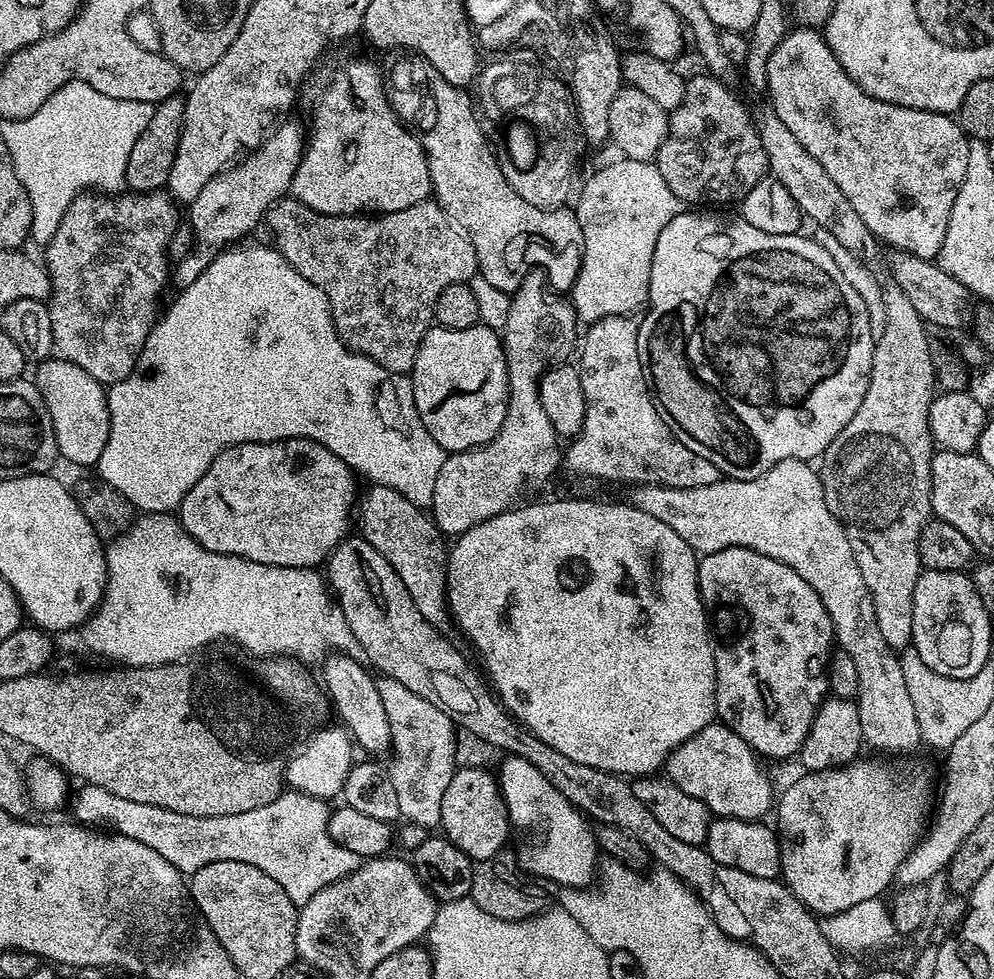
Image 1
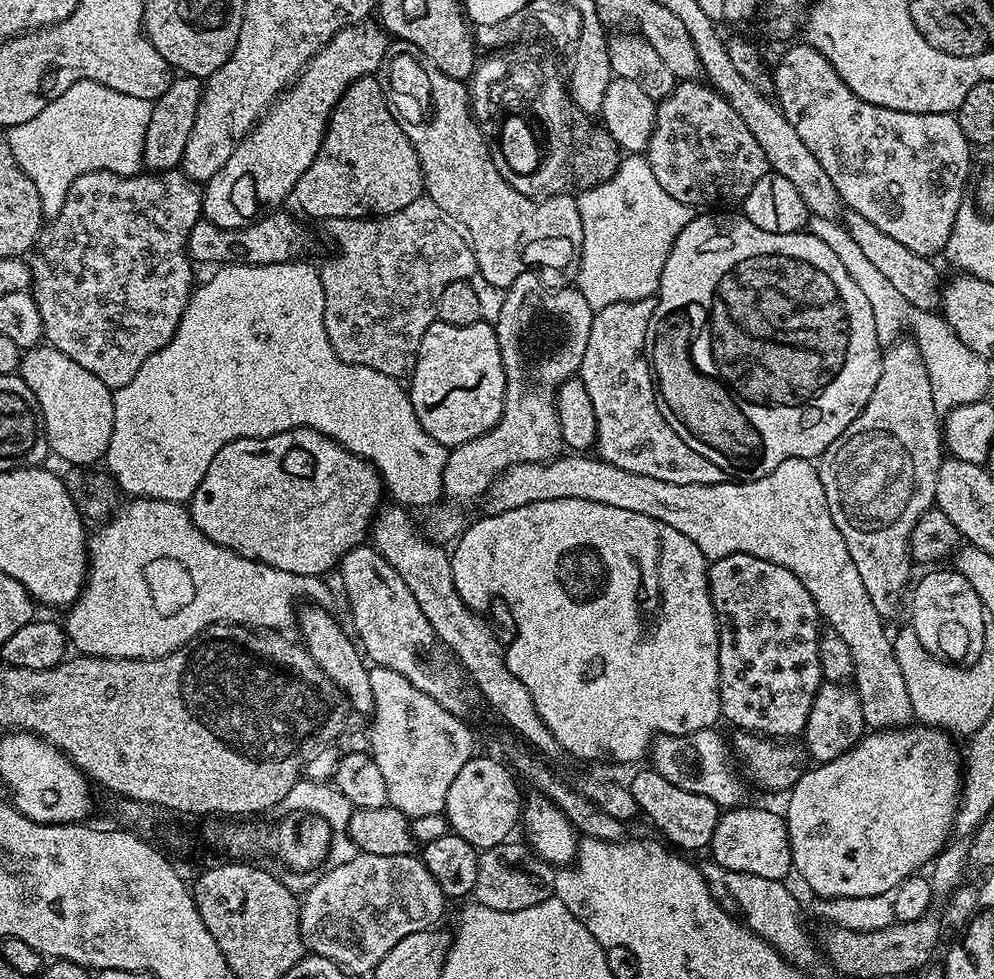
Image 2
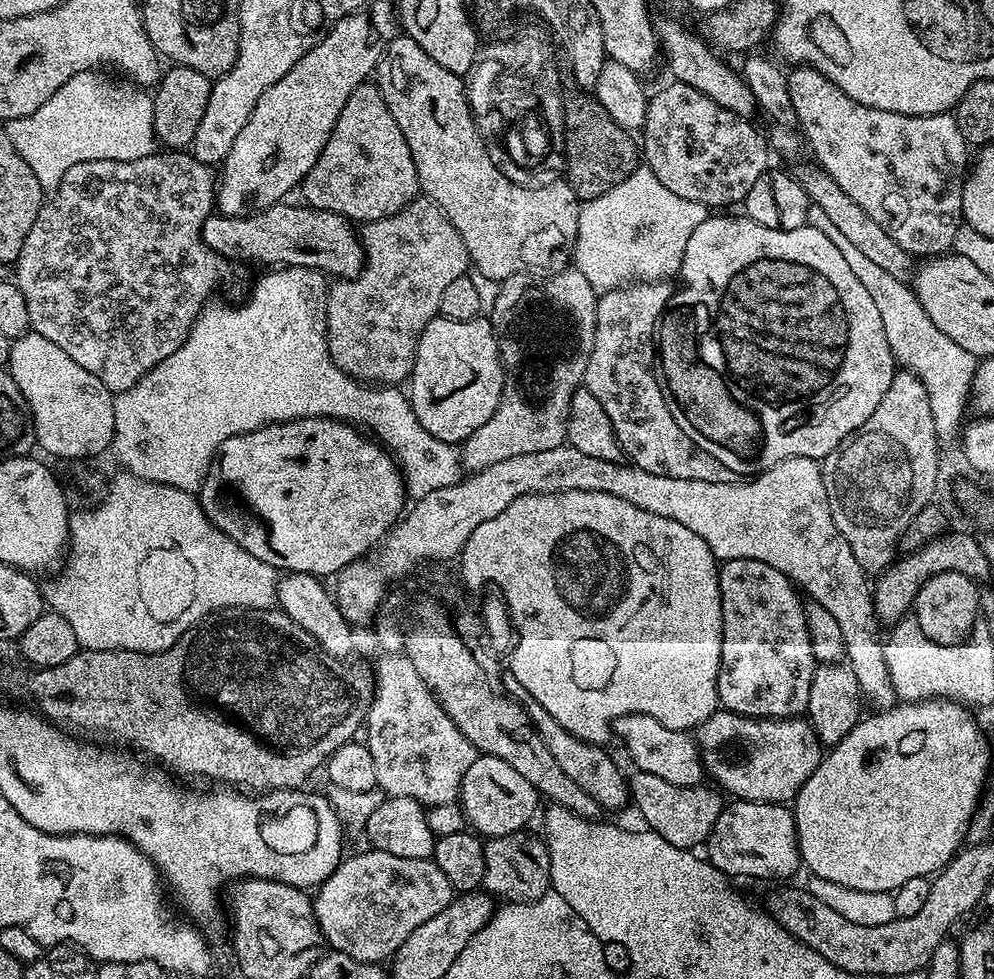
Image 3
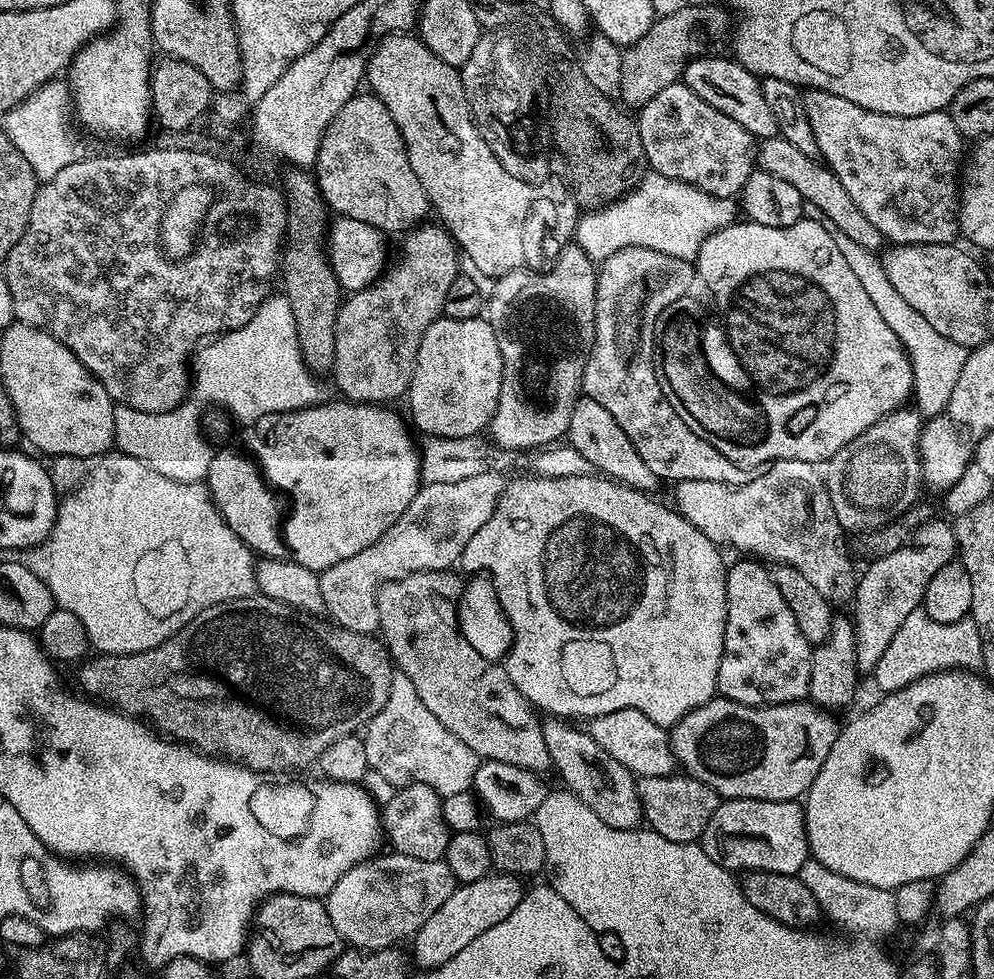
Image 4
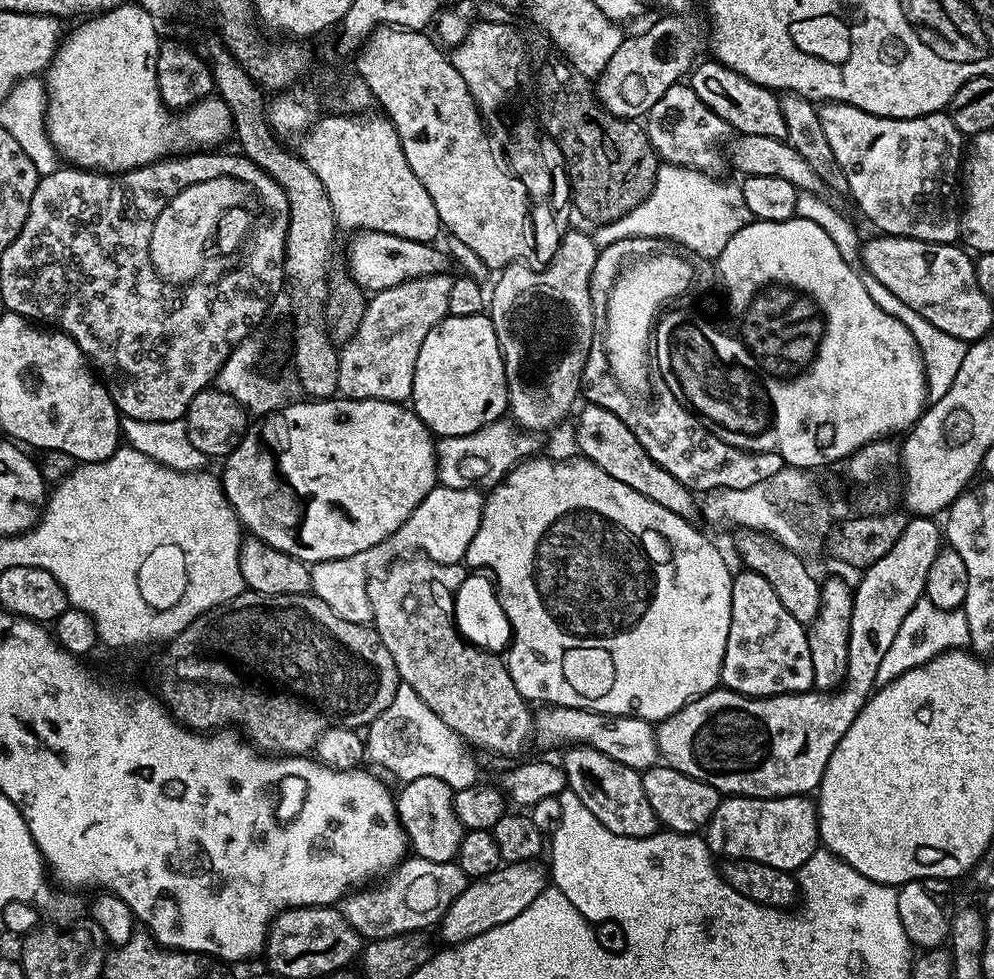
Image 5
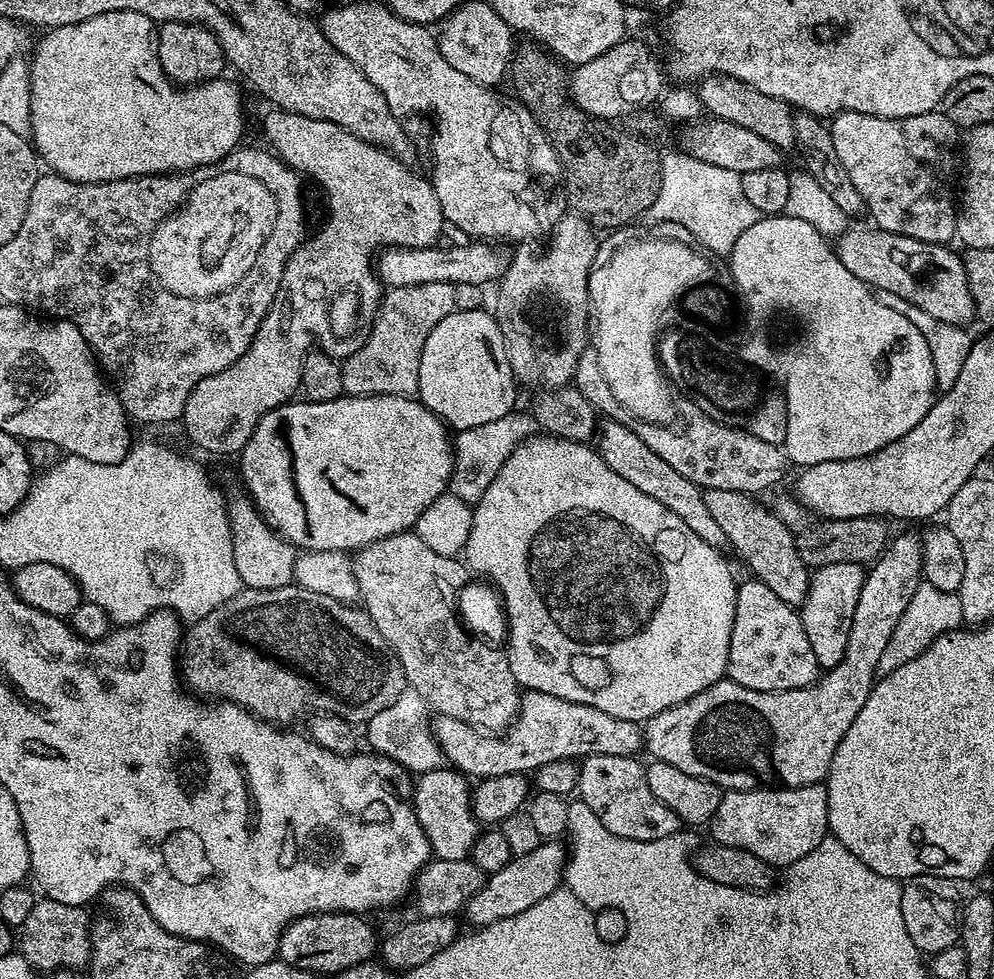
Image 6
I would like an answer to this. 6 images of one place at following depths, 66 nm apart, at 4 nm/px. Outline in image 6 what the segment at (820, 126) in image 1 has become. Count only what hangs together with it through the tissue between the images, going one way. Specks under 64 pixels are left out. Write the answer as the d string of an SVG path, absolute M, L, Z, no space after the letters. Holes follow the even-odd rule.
M943 111L923 112L917 116L902 118L901 120L888 120L884 116L871 116L861 112L840 112L836 116L831 117L830 127L832 129L832 137L834 138L834 150L838 150L838 158L842 162L842 166L850 174L858 194L862 194L867 215L870 214L876 219L873 220L875 227L894 234L906 234L910 238L918 238L927 244L947 245L949 242L952 242L948 240L955 241L957 239L956 214L958 204L954 196L952 200L952 159L955 156L957 159L958 156L958 129L955 124L950 122L950 118L944 116Z

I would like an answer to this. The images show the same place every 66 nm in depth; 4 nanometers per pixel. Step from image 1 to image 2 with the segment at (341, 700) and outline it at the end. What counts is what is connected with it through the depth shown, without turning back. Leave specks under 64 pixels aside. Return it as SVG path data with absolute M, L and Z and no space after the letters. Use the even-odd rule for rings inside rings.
M324 606L308 607L312 608L302 609L303 607L301 607L298 612L298 624L300 620L301 632L299 635L302 637L304 647L312 655L321 672L324 672L326 678L330 678L332 685L342 693L347 707L353 713L371 713L375 704L373 691L370 690L370 668L358 647L357 641L349 633L349 637L344 633L339 622L324 609Z

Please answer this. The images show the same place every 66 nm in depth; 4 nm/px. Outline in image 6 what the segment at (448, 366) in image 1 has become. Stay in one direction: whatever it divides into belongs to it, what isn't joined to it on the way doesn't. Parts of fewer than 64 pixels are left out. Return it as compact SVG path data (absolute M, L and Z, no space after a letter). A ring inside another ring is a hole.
M466 310L465 312L451 312L446 318L442 318L442 322L438 322L438 326L434 326L434 330L430 330L430 338L426 338L426 346L422 346L422 366L418 366L418 399L439 420L443 420L449 429L459 430L470 426L483 426L486 422L494 422L496 419L502 418L502 414L513 411L517 407L516 388L518 389L518 384L513 377L510 362L506 358L506 346L502 342L502 330L491 311Z

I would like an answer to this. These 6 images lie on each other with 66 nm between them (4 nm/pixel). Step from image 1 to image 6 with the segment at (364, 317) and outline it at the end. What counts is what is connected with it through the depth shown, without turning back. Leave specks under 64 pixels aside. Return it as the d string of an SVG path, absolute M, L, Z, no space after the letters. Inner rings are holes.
M430 282L422 286L394 288L383 293L380 310L372 321L372 329L366 342L342 364L342 386L350 396L412 396L418 393L418 366L422 366L422 346L430 338L430 330L455 312L454 287L442 282Z

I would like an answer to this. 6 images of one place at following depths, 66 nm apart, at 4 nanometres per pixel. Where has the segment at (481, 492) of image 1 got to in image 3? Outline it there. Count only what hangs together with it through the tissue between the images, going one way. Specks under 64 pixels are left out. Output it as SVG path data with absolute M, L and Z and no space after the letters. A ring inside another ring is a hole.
M575 266L559 272L541 284L532 285L523 275L511 276L500 284L490 319L500 347L500 360L504 364L504 389L498 410L490 422L474 430L460 448L460 463L469 473L480 472L506 458L518 458L518 454L538 454L538 450L554 450L565 443L571 399L584 383L594 346L598 294Z

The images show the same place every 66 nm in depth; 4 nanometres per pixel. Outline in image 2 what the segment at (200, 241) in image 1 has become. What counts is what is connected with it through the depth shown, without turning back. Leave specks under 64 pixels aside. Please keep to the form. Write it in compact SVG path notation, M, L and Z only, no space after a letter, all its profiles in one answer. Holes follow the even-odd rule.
M372 18L359 20L356 24L338 30L338 34L334 34L334 38L330 38L330 42L326 42L326 46L318 50L318 54L314 54L314 58L305 66L304 71L276 97L271 107L256 121L252 131L236 147L234 154L226 158L226 166L222 166L222 170L218 170L218 174L214 174L203 185L203 219L219 228L244 228L259 217L279 209L283 205L280 203L295 193L298 178L302 178L302 174L310 170L310 162L314 162L322 146L324 132L328 129L328 120L336 104L344 97L353 82L364 76L379 73L380 63L384 60L389 43L389 33Z

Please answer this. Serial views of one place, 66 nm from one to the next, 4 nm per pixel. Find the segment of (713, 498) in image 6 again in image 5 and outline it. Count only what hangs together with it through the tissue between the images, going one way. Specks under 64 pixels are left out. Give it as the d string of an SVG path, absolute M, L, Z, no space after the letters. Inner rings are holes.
M740 530L735 533L736 552L740 555L740 560L745 569L754 574L762 574L770 586L774 586L774 594L786 606L786 610L798 622L805 626L810 626L820 609L820 585L821 581L816 580L814 573L808 569L809 561L805 557L794 554L786 550L773 536L768 536L765 532L750 532Z

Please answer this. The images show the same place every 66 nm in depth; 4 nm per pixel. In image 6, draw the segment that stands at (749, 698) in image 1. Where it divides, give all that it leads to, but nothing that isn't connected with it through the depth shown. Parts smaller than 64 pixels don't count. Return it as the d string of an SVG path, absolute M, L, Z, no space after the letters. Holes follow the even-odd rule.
M748 578L745 584L743 581L736 590L726 676L738 686L759 692L804 688L818 679L814 650L810 650L810 638L806 638L799 611L755 578Z

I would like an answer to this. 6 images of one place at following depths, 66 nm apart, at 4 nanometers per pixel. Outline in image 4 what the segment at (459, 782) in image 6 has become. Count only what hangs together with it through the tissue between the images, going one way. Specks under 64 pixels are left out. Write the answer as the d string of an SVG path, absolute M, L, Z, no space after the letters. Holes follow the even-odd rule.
M412 784L404 787L397 787L389 798L388 805L382 808L382 832L392 845L391 851L401 852L410 858L418 858L422 862L434 862L435 860L443 860L446 854L446 846L448 845L449 830L444 821L442 814L442 806L440 801L442 797L434 789L428 785Z

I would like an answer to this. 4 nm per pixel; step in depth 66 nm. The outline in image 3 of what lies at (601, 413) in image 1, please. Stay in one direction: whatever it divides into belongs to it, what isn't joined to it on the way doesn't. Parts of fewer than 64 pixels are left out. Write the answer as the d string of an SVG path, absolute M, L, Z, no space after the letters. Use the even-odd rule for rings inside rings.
M664 280L634 282L605 292L599 297L596 316L604 318L604 373L602 378L597 380L584 380L583 385L604 408L606 416L610 418L612 432L621 453L624 453L635 467L640 468L646 464L650 466L650 470L660 470L662 464L662 468L680 474L680 478L735 484L738 477L734 470L729 470L718 458L702 456L708 454L702 446L697 446L696 452L694 446L697 443L693 440L690 446L691 439L670 414L659 379L654 373L655 327L674 291L673 287L667 284Z

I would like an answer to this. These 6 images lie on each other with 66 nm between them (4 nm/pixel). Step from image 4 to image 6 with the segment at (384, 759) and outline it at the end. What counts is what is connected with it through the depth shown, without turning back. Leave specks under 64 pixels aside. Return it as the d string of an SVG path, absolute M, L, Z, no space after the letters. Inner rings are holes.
M409 687L405 688L394 703L367 721L366 736L373 747L371 749L377 755L386 756L398 762L405 771L412 774L429 772L441 767L444 759L433 734L429 714L427 704L418 692Z

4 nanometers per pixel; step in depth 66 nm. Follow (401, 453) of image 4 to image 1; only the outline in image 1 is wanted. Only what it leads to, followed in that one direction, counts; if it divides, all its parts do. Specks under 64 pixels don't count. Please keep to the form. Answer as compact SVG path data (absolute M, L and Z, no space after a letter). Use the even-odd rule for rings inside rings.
M275 440L274 442L250 442L249 444L235 444L218 454L214 462L210 462L210 470L194 482L194 486L182 498L178 509L178 519L181 526L186 530L194 542L198 542L206 550L226 554L227 556L240 556L250 562L262 562L263 564L273 564L274 566L286 566L287 568L316 568L327 561L328 556L344 541L349 535L348 523L353 523L354 507L358 502L358 492L356 496L356 483L358 477L342 458L330 454L324 446L313 440Z

